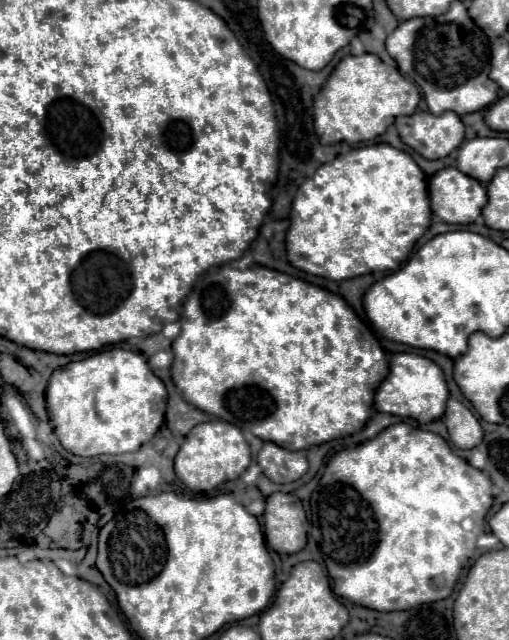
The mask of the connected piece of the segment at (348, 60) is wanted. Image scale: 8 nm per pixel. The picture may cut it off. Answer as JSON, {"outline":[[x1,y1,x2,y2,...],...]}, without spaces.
{"outline":[[370,53,358,57,350,55,338,63,314,101,314,131,324,145,336,141,370,141,382,135,396,117,412,115,418,107,418,101,418,87,400,75,398,69,388,67,384,61]]}

